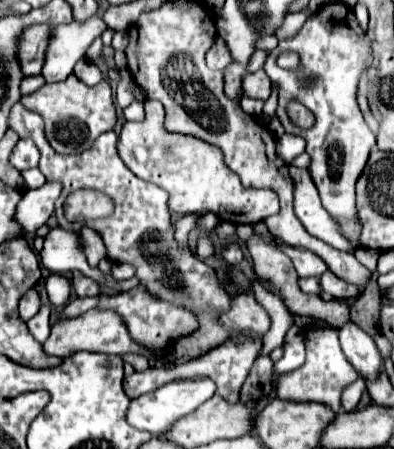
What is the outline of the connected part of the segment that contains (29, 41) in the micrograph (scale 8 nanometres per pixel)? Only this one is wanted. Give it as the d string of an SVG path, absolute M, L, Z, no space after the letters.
M36 24L28 26L20 38L18 38L18 64L24 76L34 76L40 74L42 64L44 64L44 52L46 52L46 42L50 38L50 26Z

